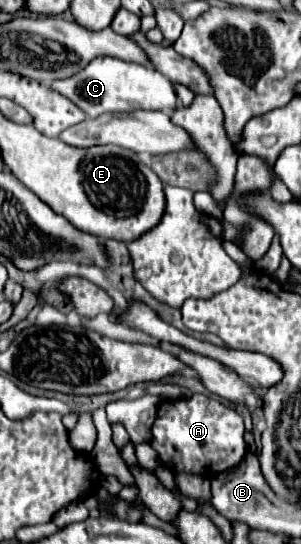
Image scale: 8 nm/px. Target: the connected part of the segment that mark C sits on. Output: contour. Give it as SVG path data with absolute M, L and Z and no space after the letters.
M93 60L79 74L57 80L51 90L69 98L87 116L97 118L103 112L131 112L131 110L167 110L169 114L177 108L173 84L163 78L153 66L129 64L123 60Z

